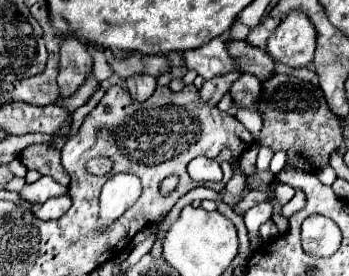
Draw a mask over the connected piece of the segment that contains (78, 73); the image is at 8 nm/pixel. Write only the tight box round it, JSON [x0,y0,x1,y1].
[58,37,92,97]

